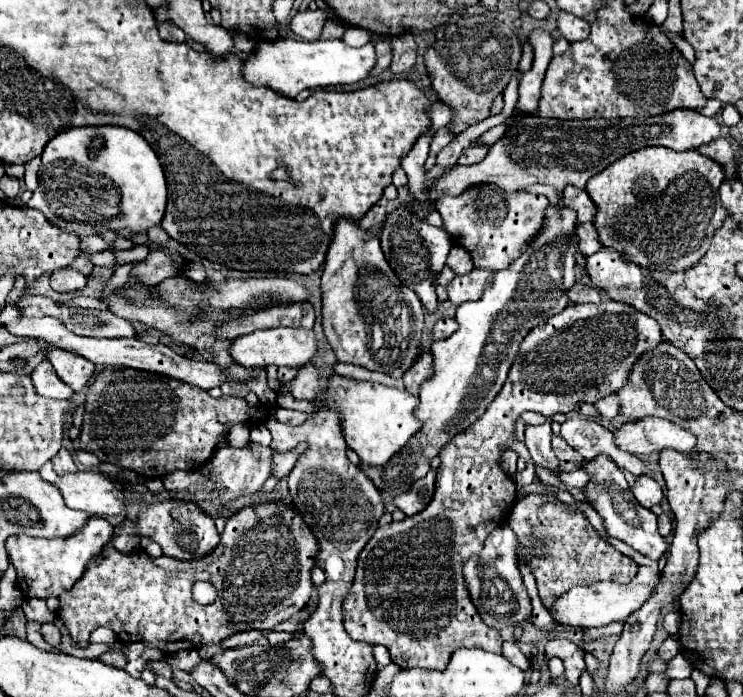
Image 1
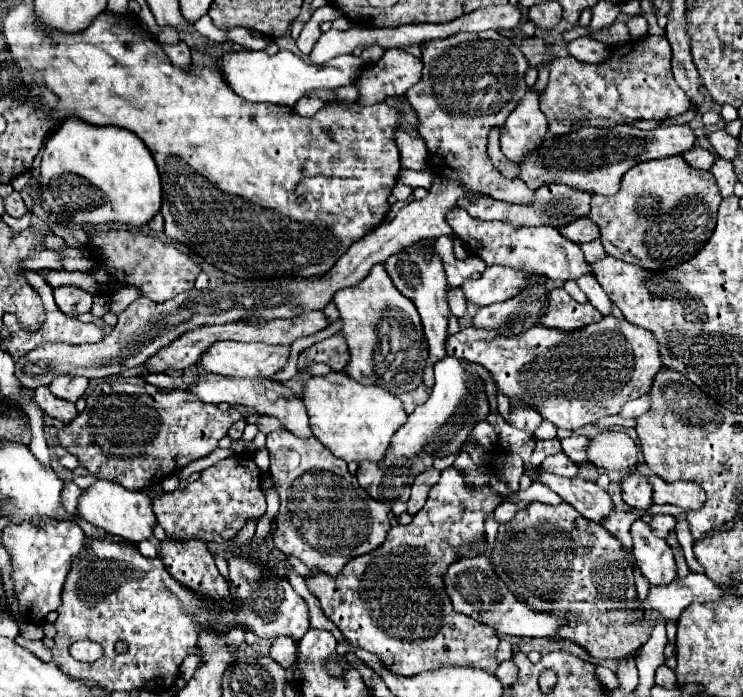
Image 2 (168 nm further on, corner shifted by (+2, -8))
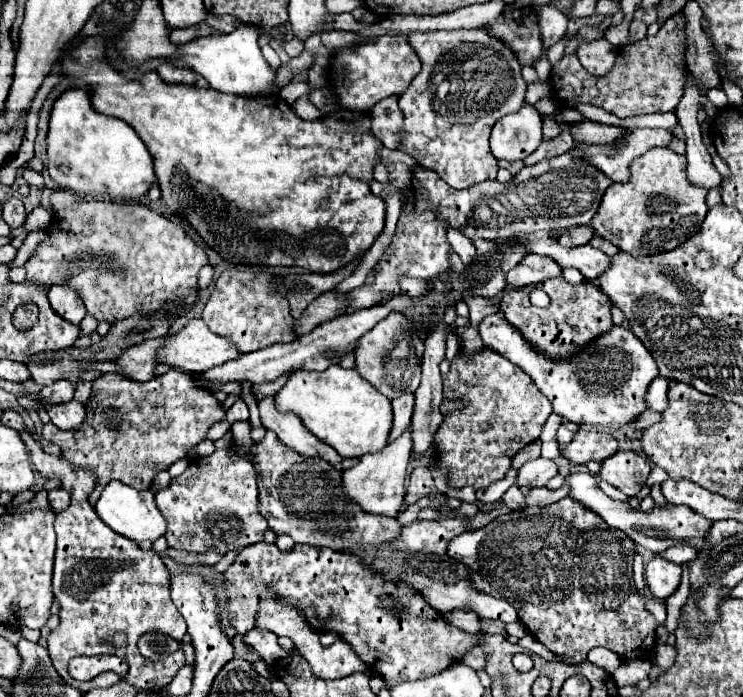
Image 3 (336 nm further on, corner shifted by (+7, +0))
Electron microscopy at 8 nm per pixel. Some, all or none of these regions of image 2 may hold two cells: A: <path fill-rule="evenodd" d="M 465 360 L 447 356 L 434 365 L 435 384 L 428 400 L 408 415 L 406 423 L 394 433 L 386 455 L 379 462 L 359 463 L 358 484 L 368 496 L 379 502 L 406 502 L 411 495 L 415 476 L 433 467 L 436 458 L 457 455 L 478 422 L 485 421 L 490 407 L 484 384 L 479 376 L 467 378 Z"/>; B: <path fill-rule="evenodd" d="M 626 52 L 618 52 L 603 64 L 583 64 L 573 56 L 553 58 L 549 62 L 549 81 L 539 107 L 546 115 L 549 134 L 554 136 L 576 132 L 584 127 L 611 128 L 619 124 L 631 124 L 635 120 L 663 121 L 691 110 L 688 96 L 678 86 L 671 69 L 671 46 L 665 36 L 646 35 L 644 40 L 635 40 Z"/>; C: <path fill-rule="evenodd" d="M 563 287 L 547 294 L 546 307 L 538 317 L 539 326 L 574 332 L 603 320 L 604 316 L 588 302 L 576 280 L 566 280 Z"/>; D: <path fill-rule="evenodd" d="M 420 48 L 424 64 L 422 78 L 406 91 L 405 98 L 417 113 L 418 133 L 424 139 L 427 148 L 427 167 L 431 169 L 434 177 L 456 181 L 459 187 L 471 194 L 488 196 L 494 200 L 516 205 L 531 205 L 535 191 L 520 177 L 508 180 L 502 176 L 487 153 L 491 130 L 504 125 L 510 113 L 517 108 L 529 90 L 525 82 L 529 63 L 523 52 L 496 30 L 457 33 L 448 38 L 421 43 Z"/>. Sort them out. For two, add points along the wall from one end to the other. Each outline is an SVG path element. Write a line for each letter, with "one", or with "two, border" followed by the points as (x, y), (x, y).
A: one
B: one
C: two, border (563, 290), (577, 301), (587, 302)
D: one

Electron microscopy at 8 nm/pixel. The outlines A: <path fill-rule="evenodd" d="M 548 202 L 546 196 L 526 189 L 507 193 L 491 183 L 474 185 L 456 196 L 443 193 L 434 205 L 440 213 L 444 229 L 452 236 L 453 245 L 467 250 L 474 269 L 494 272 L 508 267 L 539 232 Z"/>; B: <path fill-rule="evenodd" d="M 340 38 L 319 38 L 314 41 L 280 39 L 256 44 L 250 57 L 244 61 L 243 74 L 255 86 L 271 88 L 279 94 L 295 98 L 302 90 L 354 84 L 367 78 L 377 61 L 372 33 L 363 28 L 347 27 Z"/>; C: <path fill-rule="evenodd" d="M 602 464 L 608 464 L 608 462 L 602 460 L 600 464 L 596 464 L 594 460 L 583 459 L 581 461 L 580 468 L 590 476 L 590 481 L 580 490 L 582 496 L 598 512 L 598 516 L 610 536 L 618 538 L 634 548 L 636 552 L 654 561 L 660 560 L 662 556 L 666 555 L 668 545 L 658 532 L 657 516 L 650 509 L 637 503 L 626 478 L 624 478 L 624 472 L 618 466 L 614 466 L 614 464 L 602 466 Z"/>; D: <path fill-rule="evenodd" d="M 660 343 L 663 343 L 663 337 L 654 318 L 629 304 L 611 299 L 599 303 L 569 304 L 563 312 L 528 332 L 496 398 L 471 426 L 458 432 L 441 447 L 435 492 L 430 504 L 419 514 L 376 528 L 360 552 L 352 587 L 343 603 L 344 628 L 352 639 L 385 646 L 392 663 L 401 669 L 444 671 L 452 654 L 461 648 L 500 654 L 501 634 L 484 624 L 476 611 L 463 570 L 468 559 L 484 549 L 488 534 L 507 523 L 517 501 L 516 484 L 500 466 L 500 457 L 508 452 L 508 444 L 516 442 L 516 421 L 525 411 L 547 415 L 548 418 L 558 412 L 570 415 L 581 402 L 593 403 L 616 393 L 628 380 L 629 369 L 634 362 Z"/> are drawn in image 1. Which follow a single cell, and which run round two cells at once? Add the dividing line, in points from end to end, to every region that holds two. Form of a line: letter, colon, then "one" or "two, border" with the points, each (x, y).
A: one
B: two, border (341, 39), (353, 47), (371, 41)
C: one
D: one

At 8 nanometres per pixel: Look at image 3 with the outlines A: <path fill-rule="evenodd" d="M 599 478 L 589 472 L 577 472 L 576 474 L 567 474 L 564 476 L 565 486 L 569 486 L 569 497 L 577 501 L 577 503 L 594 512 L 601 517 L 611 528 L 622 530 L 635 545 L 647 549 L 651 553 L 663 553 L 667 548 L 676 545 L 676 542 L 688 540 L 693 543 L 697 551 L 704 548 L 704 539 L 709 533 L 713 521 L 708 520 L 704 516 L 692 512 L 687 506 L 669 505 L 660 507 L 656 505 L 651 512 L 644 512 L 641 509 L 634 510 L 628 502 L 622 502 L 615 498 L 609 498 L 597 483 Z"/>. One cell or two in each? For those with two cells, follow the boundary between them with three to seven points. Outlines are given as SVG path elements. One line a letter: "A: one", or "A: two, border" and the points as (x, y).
A: one

